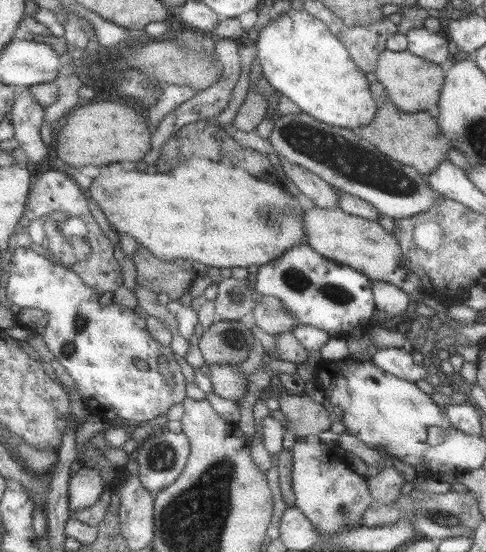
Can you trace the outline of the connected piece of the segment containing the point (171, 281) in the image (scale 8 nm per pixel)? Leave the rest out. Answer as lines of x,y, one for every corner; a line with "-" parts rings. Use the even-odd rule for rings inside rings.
139,246
132,254
132,260
137,270
136,283
154,293
165,293
172,301
194,286
197,276
191,261
176,259
165,262
154,257
144,246

